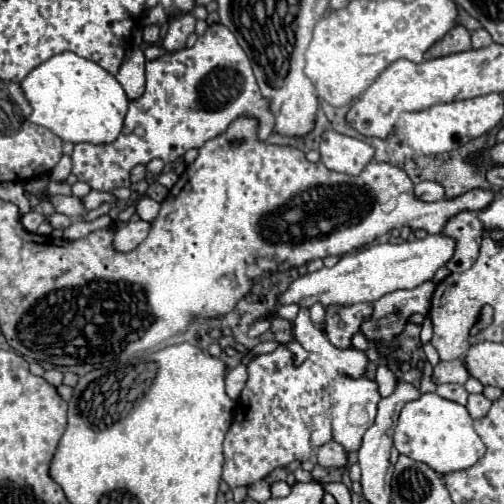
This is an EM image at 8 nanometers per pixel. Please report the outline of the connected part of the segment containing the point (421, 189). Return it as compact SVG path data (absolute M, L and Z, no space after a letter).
M424 180L424 182L418 182L414 186L414 196L424 200L424 202L436 202L436 200L444 198L444 188L440 184L436 184L436 182Z

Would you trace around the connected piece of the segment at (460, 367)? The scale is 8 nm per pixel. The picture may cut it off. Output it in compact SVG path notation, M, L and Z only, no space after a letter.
M450 360L450 362L438 362L432 372L432 380L436 384L446 384L446 382L456 382L464 384L470 378L466 366L460 360Z

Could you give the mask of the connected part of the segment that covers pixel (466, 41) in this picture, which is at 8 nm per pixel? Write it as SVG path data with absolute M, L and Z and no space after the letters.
M456 24L442 40L438 40L432 48L428 48L424 58L432 60L432 58L446 56L446 54L454 54L454 52L464 52L470 48L472 48L470 46L470 32L462 24Z

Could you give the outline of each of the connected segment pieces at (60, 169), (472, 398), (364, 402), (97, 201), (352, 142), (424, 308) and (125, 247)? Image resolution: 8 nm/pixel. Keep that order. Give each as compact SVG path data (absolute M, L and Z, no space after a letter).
M64 156L64 158L52 168L52 172L50 172L50 180L64 182L64 180L68 178L70 170L72 170L72 158L70 158L70 156Z
M470 394L470 396L468 396L466 408L468 408L468 414L470 414L472 418L482 418L482 416L486 416L488 410L490 410L490 406L492 406L492 402L490 402L488 398L484 398L484 394Z
M338 376L330 390L332 440L342 444L346 452L356 452L360 448L364 432L374 424L378 402L380 402L380 392L378 392L376 380L370 380L366 376L360 376L356 380L350 376Z
M92 190L88 196L82 198L82 204L84 204L86 212L98 208L102 202L116 202L116 198L110 192L98 192L98 190Z
M326 130L320 142L320 156L326 168L358 176L374 156L374 148L360 138Z
M424 282L412 290L384 294L372 304L372 316L362 322L360 332L370 344L392 342L408 324L412 314L428 314L434 282Z
M130 220L124 226L116 228L114 234L114 248L120 252L134 250L150 232L150 222L144 220Z

